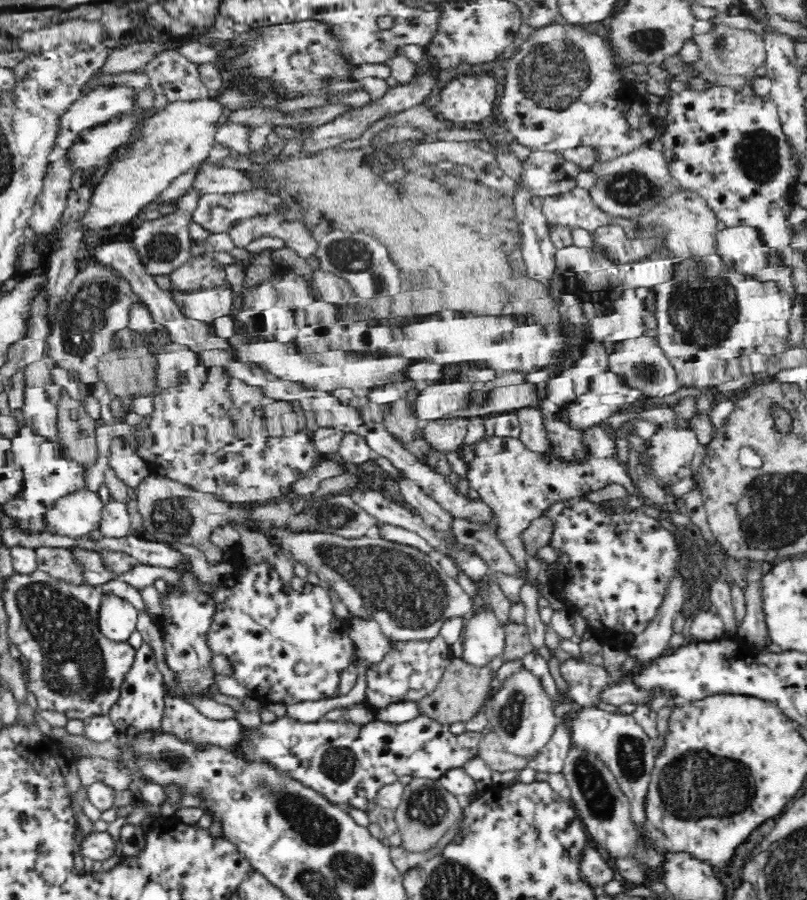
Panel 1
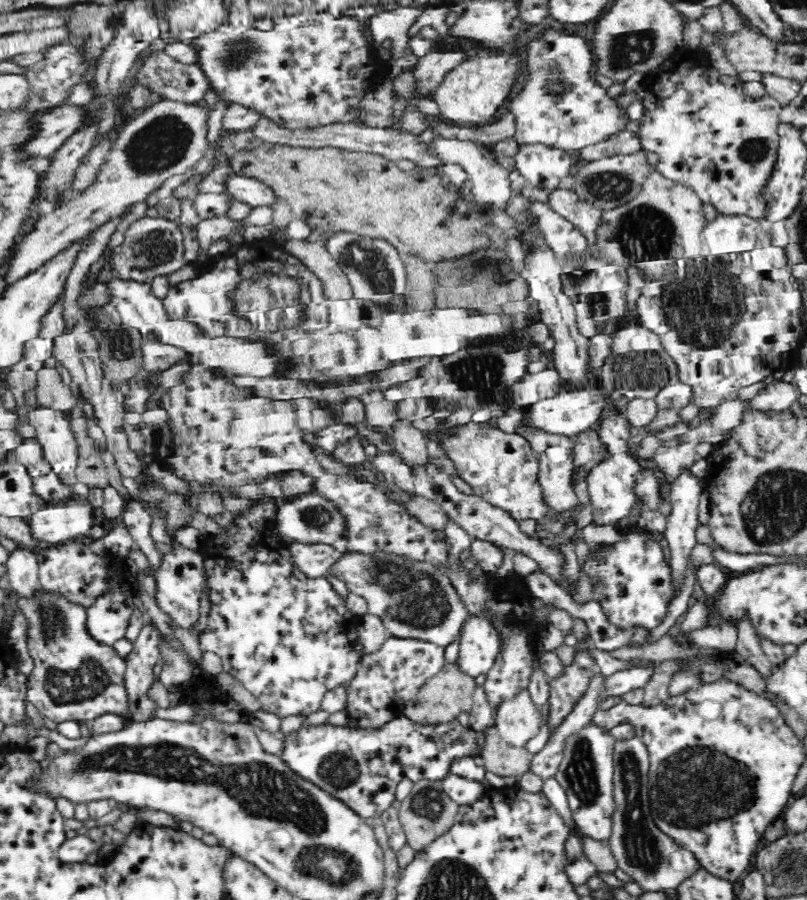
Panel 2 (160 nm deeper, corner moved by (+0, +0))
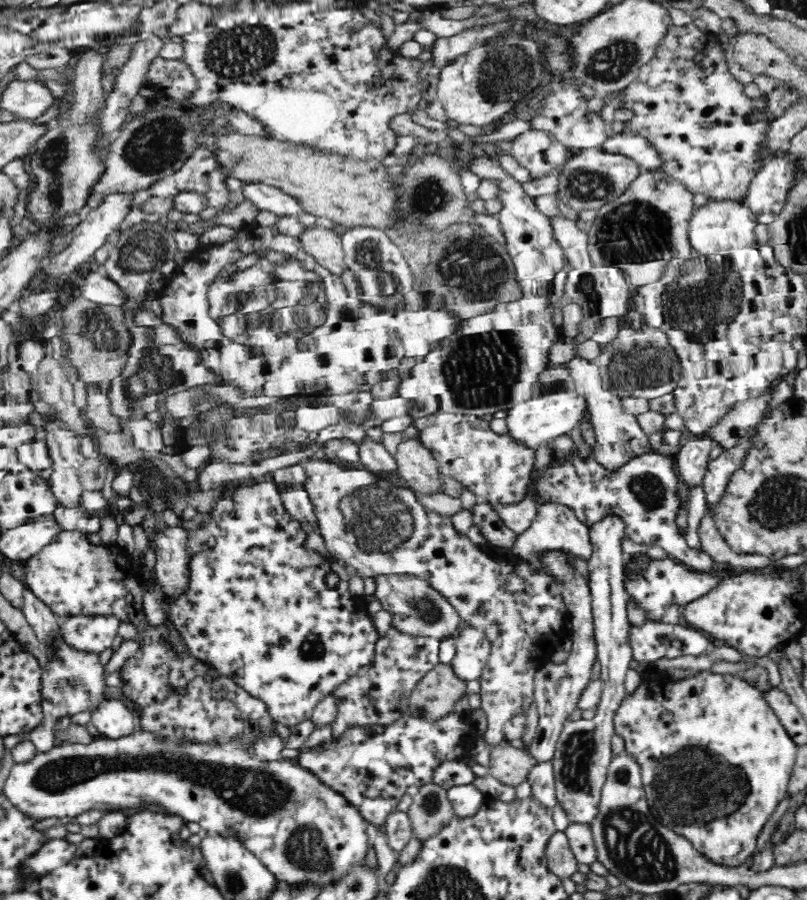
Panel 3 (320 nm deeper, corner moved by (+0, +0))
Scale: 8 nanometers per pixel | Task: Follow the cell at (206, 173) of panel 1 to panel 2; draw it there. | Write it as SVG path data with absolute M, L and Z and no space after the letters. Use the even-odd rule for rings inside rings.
M232 172L226 182L226 192L238 200L250 206L272 206L275 201L275 192L261 180L250 178L246 175L237 175Z

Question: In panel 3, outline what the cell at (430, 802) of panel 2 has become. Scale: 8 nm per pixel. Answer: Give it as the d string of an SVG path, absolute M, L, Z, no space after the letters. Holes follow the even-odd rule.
M426 783L412 796L412 804L405 812L412 824L413 837L426 841L440 833L455 817L447 790L440 784Z

